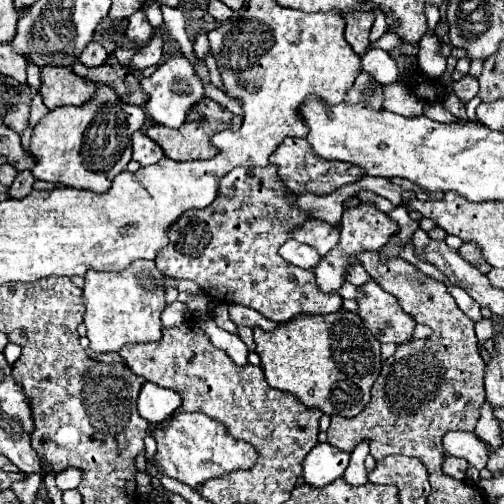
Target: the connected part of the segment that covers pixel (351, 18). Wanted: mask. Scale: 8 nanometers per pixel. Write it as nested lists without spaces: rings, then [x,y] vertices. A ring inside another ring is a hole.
[[[344,12],[346,20],[346,40],[352,46],[352,50],[360,56],[368,50],[370,46],[370,30],[374,24],[374,14],[372,12]]]

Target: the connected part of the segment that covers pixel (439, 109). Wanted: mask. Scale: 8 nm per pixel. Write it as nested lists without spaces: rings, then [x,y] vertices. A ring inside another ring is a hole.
[[[426,104],[424,106],[424,116],[436,120],[436,122],[462,122],[454,114],[450,114],[442,104]]]

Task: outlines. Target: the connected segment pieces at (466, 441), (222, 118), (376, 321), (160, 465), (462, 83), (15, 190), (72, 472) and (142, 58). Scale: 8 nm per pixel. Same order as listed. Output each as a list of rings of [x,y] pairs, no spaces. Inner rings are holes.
[[[448,432],[442,436],[444,452],[450,456],[462,456],[468,460],[468,484],[478,484],[478,474],[486,466],[488,448],[482,440],[478,440],[472,432]]]
[[[204,98],[194,110],[192,114],[188,114],[186,122],[178,128],[178,130],[170,130],[166,126],[152,126],[146,130],[146,134],[164,150],[164,154],[172,160],[204,160],[204,158],[212,158],[216,156],[218,148],[210,144],[210,138],[216,134],[216,132],[222,132],[226,128],[232,128],[232,126],[240,126],[242,124],[242,116],[236,116],[232,114],[230,110],[222,108],[218,102],[210,100],[210,98]]]
[[[368,280],[368,284],[358,288],[356,304],[366,328],[380,342],[392,342],[398,346],[412,340],[416,322],[400,308],[398,300],[374,280]]]
[[[180,412],[164,428],[154,426],[152,436],[156,438],[158,448],[152,460],[146,460],[146,472],[150,476],[156,476],[160,472],[194,490],[210,478],[228,476],[228,472],[234,470],[248,470],[256,464],[258,458],[258,452],[252,448],[252,444],[232,438],[220,422],[202,412]]]
[[[466,74],[462,80],[452,82],[452,92],[454,92],[460,100],[468,102],[468,100],[472,100],[472,98],[478,94],[478,80],[476,80],[474,76]]]
[[[20,172],[14,180],[14,184],[10,186],[10,196],[12,198],[24,198],[26,194],[32,192],[32,184],[34,184],[34,176],[30,172]]]
[[[68,468],[60,474],[56,474],[56,486],[64,492],[64,490],[70,490],[70,488],[76,488],[78,482],[82,478],[82,472],[76,470],[76,468]]]
[[[156,32],[152,38],[152,42],[144,48],[140,48],[134,56],[132,56],[132,68],[142,72],[148,66],[156,66],[162,58],[162,44],[164,44],[164,36],[160,32]]]

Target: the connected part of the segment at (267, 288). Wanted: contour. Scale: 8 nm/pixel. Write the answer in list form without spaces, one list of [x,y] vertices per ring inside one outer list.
[[[276,166],[234,168],[220,178],[216,200],[204,210],[184,212],[168,228],[168,246],[158,252],[156,268],[176,280],[198,282],[214,300],[244,304],[274,322],[288,322],[296,314],[332,314],[342,308],[340,294],[328,296],[316,286],[312,270],[282,260],[278,248],[292,238],[292,228],[310,218],[296,204],[296,194],[284,188]]]

